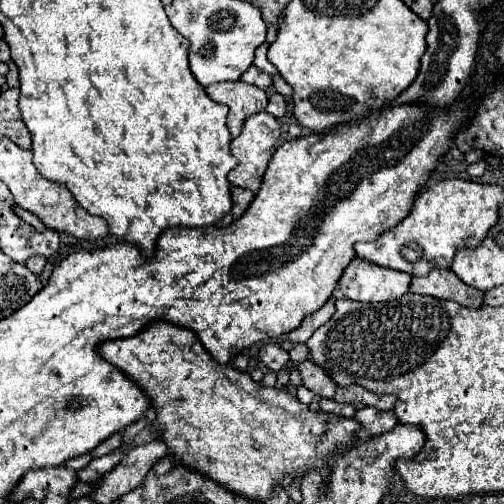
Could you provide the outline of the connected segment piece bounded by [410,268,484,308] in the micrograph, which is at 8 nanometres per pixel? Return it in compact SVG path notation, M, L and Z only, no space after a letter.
M434 268L428 276L412 278L410 292L434 296L440 300L454 300L466 308L480 308L484 300L484 294L480 290L466 286L462 280L456 278L452 270L446 268Z

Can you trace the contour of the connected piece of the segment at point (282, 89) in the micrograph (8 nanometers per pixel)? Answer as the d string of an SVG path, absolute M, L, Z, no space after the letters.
M280 74L273 76L273 86L278 93L288 99L292 99L293 90Z

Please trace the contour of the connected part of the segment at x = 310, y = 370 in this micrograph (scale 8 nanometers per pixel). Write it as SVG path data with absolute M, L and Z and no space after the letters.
M304 360L304 362L298 364L298 372L302 376L302 384L310 392L314 392L316 396L322 396L322 398L332 398L334 396L334 392L336 392L334 382L330 382L330 378L326 378L324 370L320 370L318 366Z

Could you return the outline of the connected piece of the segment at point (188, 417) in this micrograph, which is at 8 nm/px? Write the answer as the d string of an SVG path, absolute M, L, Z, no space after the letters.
M154 322L154 324L146 326L146 330L142 330L142 334L138 334L138 336L134 336L134 338L122 338L122 340L104 342L104 344L100 346L100 354L102 354L106 360L110 360L114 366L122 368L134 382L138 382L138 386L146 392L146 396L150 396L152 406L154 406L154 410L156 410L156 414L158 414L154 426L158 428L162 442L168 446L168 452L174 454L174 458L182 460L186 466L190 466L190 468L194 468L194 470L198 470L198 472L210 476L212 480L216 480L216 482L220 482L220 484L226 484L228 490L232 490L234 494L240 494L240 496L248 496L248 498L254 498L254 500L262 500L262 502L264 502L266 498L270 498L272 486L274 486L274 484L290 482L294 476L300 476L300 478L302 478L310 468L320 470L320 474L326 478L326 476L328 476L328 468L326 468L328 456L334 454L334 450L338 448L338 444L344 444L344 442L352 444L352 442L354 442L354 432L358 430L358 422L354 422L354 418L336 416L336 422L330 426L330 424L328 424L328 422L330 422L330 416L328 416L328 414L324 414L324 412L310 412L310 408L308 408L306 404L298 402L298 398L292 396L292 394L288 394L286 390L282 390L282 388L266 388L266 386L262 386L260 382L256 384L248 374L236 370L234 366L230 366L230 364L226 364L226 366L218 364L218 362L206 352L206 348L202 346L202 342L198 340L198 336L196 336L192 330L174 326L174 324L170 324L170 322L158 322L158 324Z

